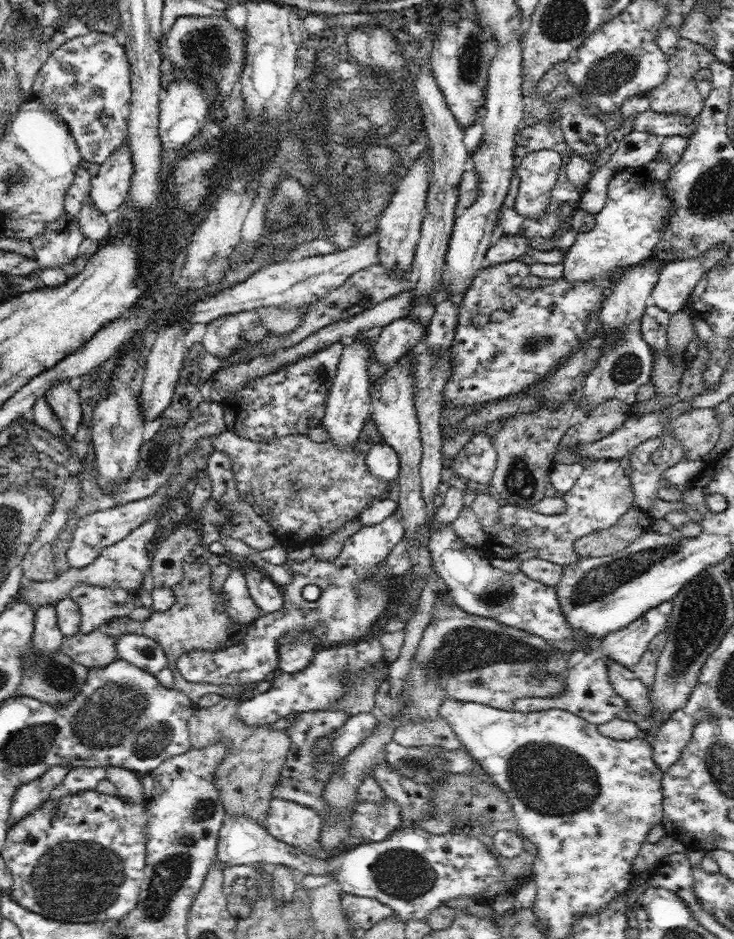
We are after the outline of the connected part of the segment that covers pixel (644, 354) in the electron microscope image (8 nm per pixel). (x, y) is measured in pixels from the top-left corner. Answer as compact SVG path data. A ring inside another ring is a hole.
M645 259L624 274L620 282L616 282L612 294L606 298L600 308L602 329L608 335L608 346L598 358L593 372L583 380L583 391L579 400L580 410L591 412L604 400L617 398L629 405L636 402L636 390L650 382L654 358L650 345L641 335L641 318L650 301L651 292L659 279L660 270L657 264ZM614 343L614 346L609 346Z

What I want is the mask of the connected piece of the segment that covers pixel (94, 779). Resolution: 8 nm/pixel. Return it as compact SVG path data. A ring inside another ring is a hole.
M96 766L96 768L71 768L64 780L50 793L50 800L60 800L62 796L94 790L97 784L105 779L107 766Z

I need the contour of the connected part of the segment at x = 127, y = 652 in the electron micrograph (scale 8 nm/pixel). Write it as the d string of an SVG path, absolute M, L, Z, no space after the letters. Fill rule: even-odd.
M143 634L120 636L116 640L116 653L119 659L130 661L153 675L168 667L168 661L159 642Z

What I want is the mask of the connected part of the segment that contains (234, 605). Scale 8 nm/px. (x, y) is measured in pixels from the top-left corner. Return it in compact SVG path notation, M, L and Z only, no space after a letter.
M238 566L232 567L232 573L228 576L222 594L225 596L227 614L239 624L250 626L261 618L262 611L250 596L244 573Z

